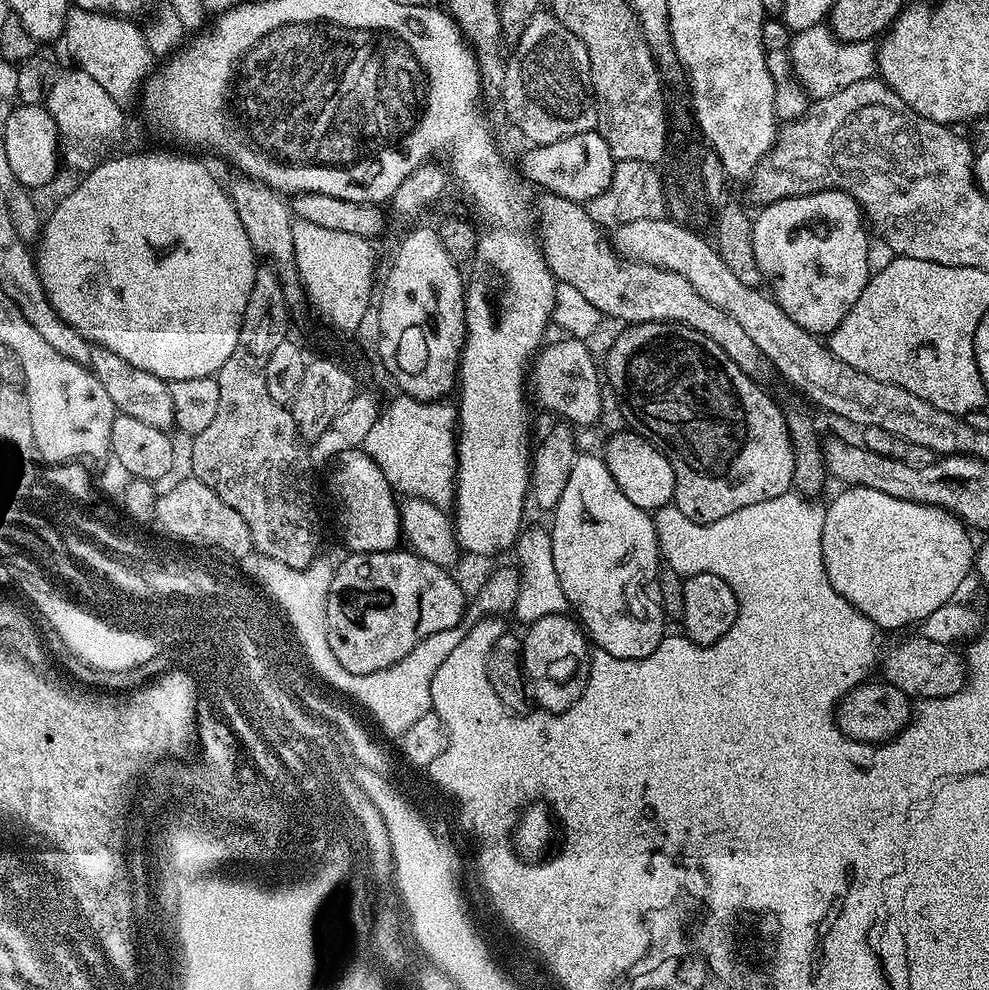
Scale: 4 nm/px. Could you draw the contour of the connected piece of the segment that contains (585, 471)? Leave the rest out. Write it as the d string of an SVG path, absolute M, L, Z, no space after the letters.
M577 455L570 478L566 478L562 498L558 498L558 506L551 516L554 569L571 611L578 617L587 639L595 647L597 644L605 657L613 660L645 660L650 654L660 651L666 635L666 617L658 595L662 553L656 522L649 513L634 506L622 490L618 490L618 482L614 482L614 474L610 474L603 455Z

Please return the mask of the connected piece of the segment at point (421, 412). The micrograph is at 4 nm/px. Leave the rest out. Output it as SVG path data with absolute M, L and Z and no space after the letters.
M403 394L397 395L397 400L392 400L380 413L380 420L374 422L374 427L370 429L370 434L366 434L364 443L362 445L363 451L377 464L378 469L382 470L385 475L386 482L389 483L392 490L401 497L407 498L410 496L417 496L424 498L426 502L432 502L434 506L448 510L453 507L456 498L456 437L458 435L458 408L455 403L444 404L443 399L439 400L416 400L412 396L405 396Z

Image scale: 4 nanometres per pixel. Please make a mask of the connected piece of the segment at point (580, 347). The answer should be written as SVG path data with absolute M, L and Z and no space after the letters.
M559 338L551 344L545 343L536 353L530 365L530 388L536 391L536 400L548 412L557 412L557 417L565 421L581 420L584 424L592 424L600 416L604 408L602 388L602 372L592 361L592 352L583 340L575 338Z

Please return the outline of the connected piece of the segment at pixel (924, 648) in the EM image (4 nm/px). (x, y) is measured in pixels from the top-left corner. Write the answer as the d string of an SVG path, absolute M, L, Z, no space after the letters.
M923 634L912 636L909 640L900 640L889 652L887 649L883 653L883 679L917 701L946 698L962 690L966 677L965 657L961 653L959 656L956 650L951 644L934 642L930 636Z

